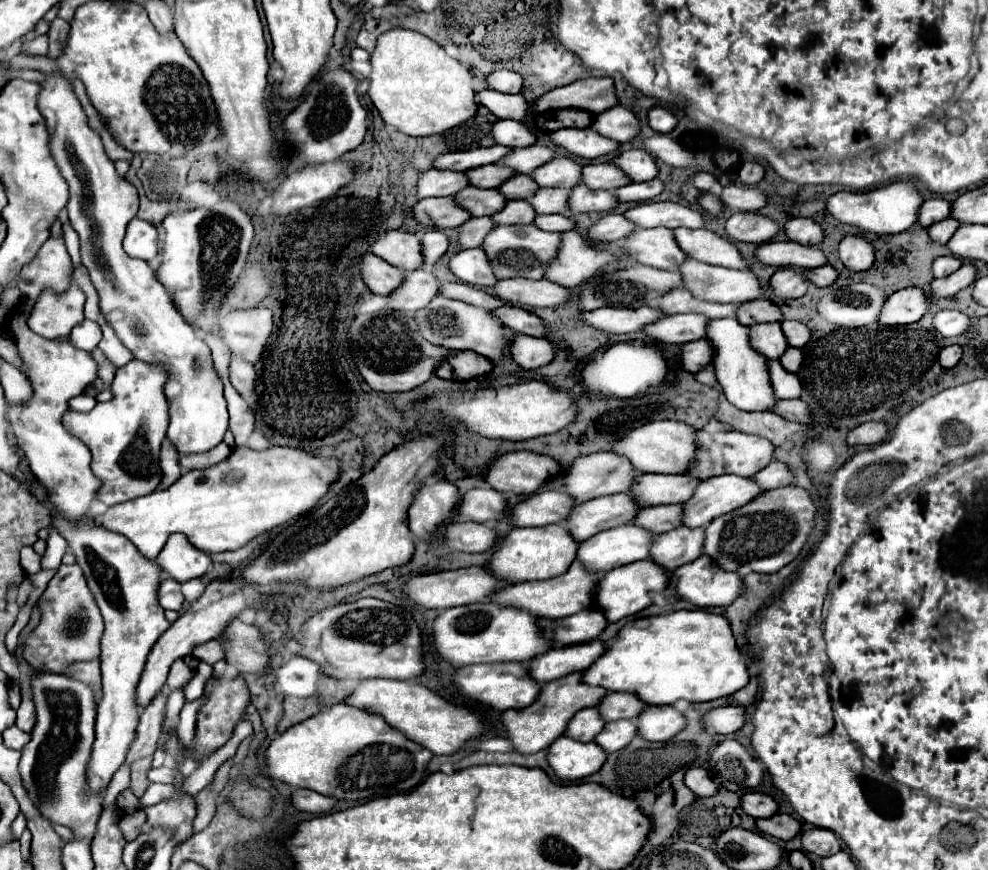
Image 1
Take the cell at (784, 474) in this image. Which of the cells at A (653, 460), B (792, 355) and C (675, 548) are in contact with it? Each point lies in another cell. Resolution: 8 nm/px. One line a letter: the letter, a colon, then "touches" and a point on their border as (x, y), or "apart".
A: apart
B: apart
C: apart

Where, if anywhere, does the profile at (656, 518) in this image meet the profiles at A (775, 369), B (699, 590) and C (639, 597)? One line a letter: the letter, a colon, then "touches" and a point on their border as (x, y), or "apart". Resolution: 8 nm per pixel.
A: apart
B: apart
C: apart

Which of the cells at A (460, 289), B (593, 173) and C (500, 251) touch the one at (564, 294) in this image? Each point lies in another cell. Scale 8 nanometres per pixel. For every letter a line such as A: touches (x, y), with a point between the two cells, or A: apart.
A: touches (502, 298)
B: apart
C: touches (521, 277)

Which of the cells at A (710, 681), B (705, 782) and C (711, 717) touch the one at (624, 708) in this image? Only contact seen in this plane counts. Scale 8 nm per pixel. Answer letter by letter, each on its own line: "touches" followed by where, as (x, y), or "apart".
A: touches (629, 692)
B: apart
C: apart

